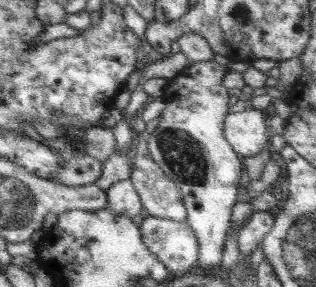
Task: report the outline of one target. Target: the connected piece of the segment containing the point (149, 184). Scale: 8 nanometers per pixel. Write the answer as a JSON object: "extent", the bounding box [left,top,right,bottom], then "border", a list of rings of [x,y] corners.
{"extent":[131,115,188,222],"border":[[[160,115],[147,123],[147,128],[142,134],[137,135],[134,147],[134,160],[131,180],[135,184],[136,191],[140,195],[144,207],[144,213],[166,219],[174,219],[180,222],[188,222],[188,211],[182,190],[164,173],[164,170],[154,161],[149,149],[149,137],[160,125]]]}

